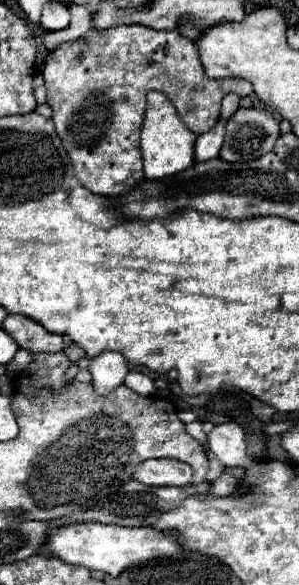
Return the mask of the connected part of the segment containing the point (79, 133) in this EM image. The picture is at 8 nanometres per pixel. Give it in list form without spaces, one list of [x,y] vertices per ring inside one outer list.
[[[121,24],[105,30],[89,30],[79,40],[61,44],[57,50],[49,52],[43,68],[43,78],[47,86],[47,104],[53,108],[57,136],[61,138],[73,162],[75,176],[87,190],[99,196],[117,196],[145,180],[143,158],[139,152],[139,134],[145,118],[147,92],[165,92],[165,96],[177,108],[183,124],[195,134],[209,132],[209,128],[217,124],[221,100],[225,94],[235,92],[241,98],[253,94],[251,84],[245,80],[213,80],[205,76],[193,40],[181,36],[179,32],[153,30],[143,24]]]

